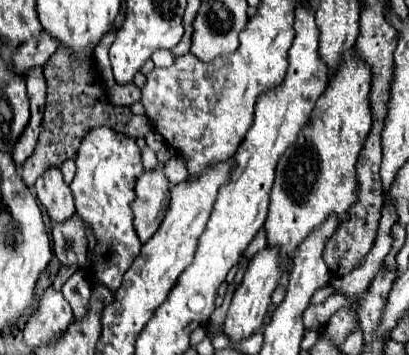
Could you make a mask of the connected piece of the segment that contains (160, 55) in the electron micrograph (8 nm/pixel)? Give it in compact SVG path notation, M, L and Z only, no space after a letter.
M157 50L151 60L153 60L155 66L159 66L159 68L169 68L169 66L175 62L175 58L173 58L173 54L171 54L169 50Z

